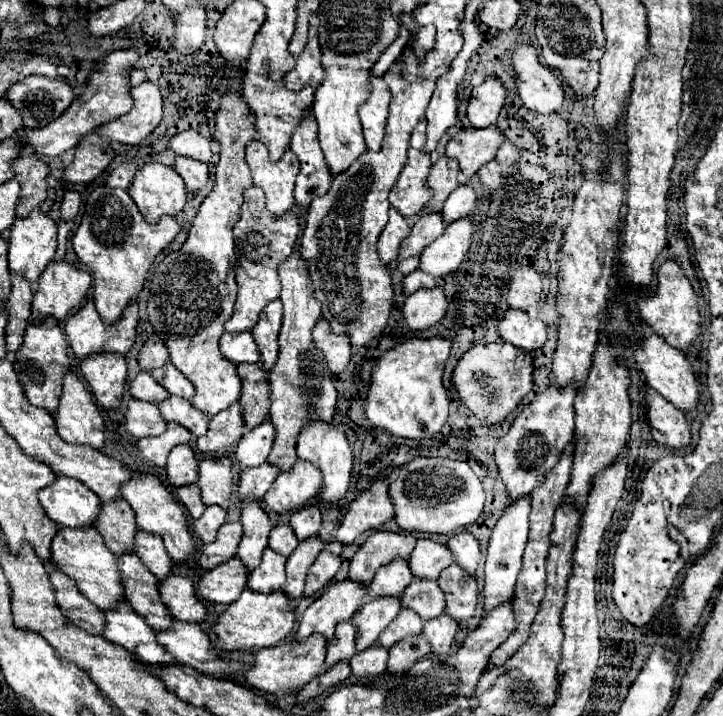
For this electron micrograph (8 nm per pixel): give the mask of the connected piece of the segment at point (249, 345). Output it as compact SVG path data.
M225 332L221 336L219 348L225 354L225 358L229 358L235 364L259 362L259 350L257 350L257 344L255 344L251 332L241 332L237 336Z

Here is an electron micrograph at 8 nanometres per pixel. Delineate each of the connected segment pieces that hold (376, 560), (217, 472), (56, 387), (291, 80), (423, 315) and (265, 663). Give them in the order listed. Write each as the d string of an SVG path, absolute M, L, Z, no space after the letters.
M373 532L367 542L357 550L349 566L349 578L369 586L379 566L389 564L395 556L409 558L417 538L413 534L397 532Z
M227 456L205 458L199 464L199 480L197 486L201 488L203 504L211 506L217 504L225 510L231 508L233 496L233 462Z
M55 318L43 320L39 326L29 326L25 332L25 342L21 350L15 352L15 372L25 388L25 394L31 404L45 408L49 414L57 412L59 396L63 388L63 376L69 372L69 356L67 356L67 338L59 328Z
M315 14L311 16L309 34L311 36L307 40L307 46L297 58L297 66L285 76L285 86L293 92L299 92L305 86L317 88L317 84L321 84L321 80L325 78L325 70L321 68L321 46L319 46L319 40L317 40L319 18Z
M441 286L413 292L403 306L403 316L411 330L433 326L443 318L445 312L447 312L447 296Z
M313 634L309 638L309 642L305 642L305 644L283 642L283 644L277 644L273 648L261 648L259 652L255 652L255 666L247 674L247 682L255 690L271 692L275 696L285 696L285 694L289 694L289 688L293 688L293 686L301 688L309 680L313 680L315 676L323 674L325 652L327 652L325 636L317 636L317 634Z

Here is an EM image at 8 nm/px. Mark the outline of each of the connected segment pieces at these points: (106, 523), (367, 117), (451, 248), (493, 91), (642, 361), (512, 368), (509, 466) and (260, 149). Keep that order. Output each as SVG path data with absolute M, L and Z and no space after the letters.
M123 498L101 506L95 530L103 536L107 548L115 554L133 554L133 540L139 526L135 522L133 508Z
M373 78L371 94L359 110L365 144L373 152L381 150L381 142L385 136L385 126L387 126L387 114L389 114L389 100L391 100L391 92L389 92L389 86L385 84L385 80Z
M465 216L449 224L445 228L445 236L439 236L421 252L419 270L435 278L455 272L471 248L473 232L475 232L475 226L471 216Z
M495 76L485 78L485 82L471 92L471 100L467 106L467 116L473 128L487 128L497 122L501 108L505 106L507 90L503 82Z
M651 334L649 340L641 340L639 348L635 350L635 360L641 366L641 370L647 378L647 384L653 390L657 390L675 408L679 408L681 412L687 414L687 412L693 412L699 406L701 394L699 394L699 388L697 388L697 380L695 380L691 364L687 362L687 358L681 350L671 348L661 336Z
M507 342L473 346L467 350L453 370L453 386L459 400L487 426L497 426L521 404L523 396L533 388L533 358Z
M567 384L565 388L549 386L533 402L523 406L521 414L515 418L509 432L497 442L495 462L499 466L499 476L507 484L509 498L521 498L533 492L545 480L545 474L557 464L563 448L573 440L573 400L577 386Z
M259 140L247 144L247 164L253 174L255 186L263 188L267 208L281 216L293 206L293 186L299 172L299 160L293 152L285 152L279 162L269 162L267 148Z

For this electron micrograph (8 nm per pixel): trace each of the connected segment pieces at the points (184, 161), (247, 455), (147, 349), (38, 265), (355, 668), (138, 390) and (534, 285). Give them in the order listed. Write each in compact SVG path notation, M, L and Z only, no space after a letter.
M177 156L173 168L185 180L187 190L201 190L209 180L209 166L203 162L197 162L193 158Z
M271 420L261 422L257 428L243 434L237 444L237 462L241 468L259 466L267 460L275 442L275 426Z
M151 336L151 338L143 344L137 360L139 360L139 366L141 366L143 370L161 368L161 366L167 364L167 360L169 360L169 352L167 352L167 348L165 348L165 342L163 342L159 336Z
M33 210L27 218L17 218L9 234L9 272L13 276L35 282L45 266L53 260L57 248L57 224L41 210Z
M373 644L371 648L357 652L353 656L353 660L349 662L351 672L361 680L375 680L381 674L385 674L387 658L389 658L389 650L381 648L381 644Z
M139 372L137 378L131 382L129 388L131 396L137 400L145 400L145 402L153 402L159 404L161 400L167 400L171 394L165 392L165 388L161 388L161 384L157 384L149 372Z
M525 266L515 272L515 276L509 282L509 292L507 292L507 304L509 308L517 310L531 310L541 300L543 294L543 282L539 274Z

